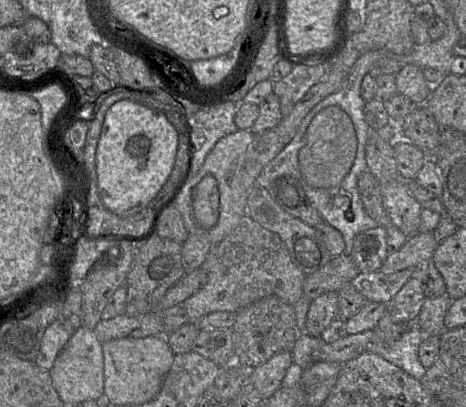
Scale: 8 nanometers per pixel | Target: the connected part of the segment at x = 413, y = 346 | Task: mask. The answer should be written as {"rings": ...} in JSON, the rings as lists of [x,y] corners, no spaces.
{"rings":[[[386,311],[373,329],[374,337],[369,343],[368,351],[381,356],[420,381],[427,370],[418,357],[419,345],[424,335],[419,329],[394,334],[395,325]]]}

